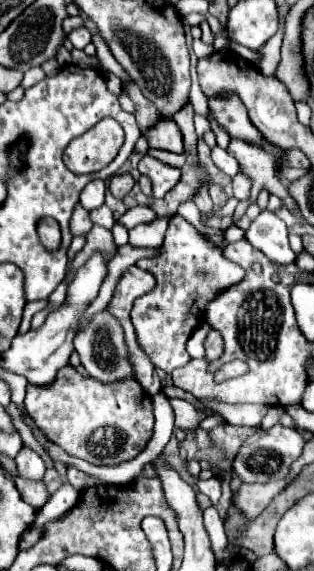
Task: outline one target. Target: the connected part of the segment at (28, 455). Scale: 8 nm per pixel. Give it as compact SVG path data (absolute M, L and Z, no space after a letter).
M24 446L16 456L16 468L18 468L18 476L24 480L42 480L46 472L42 458L28 446Z

